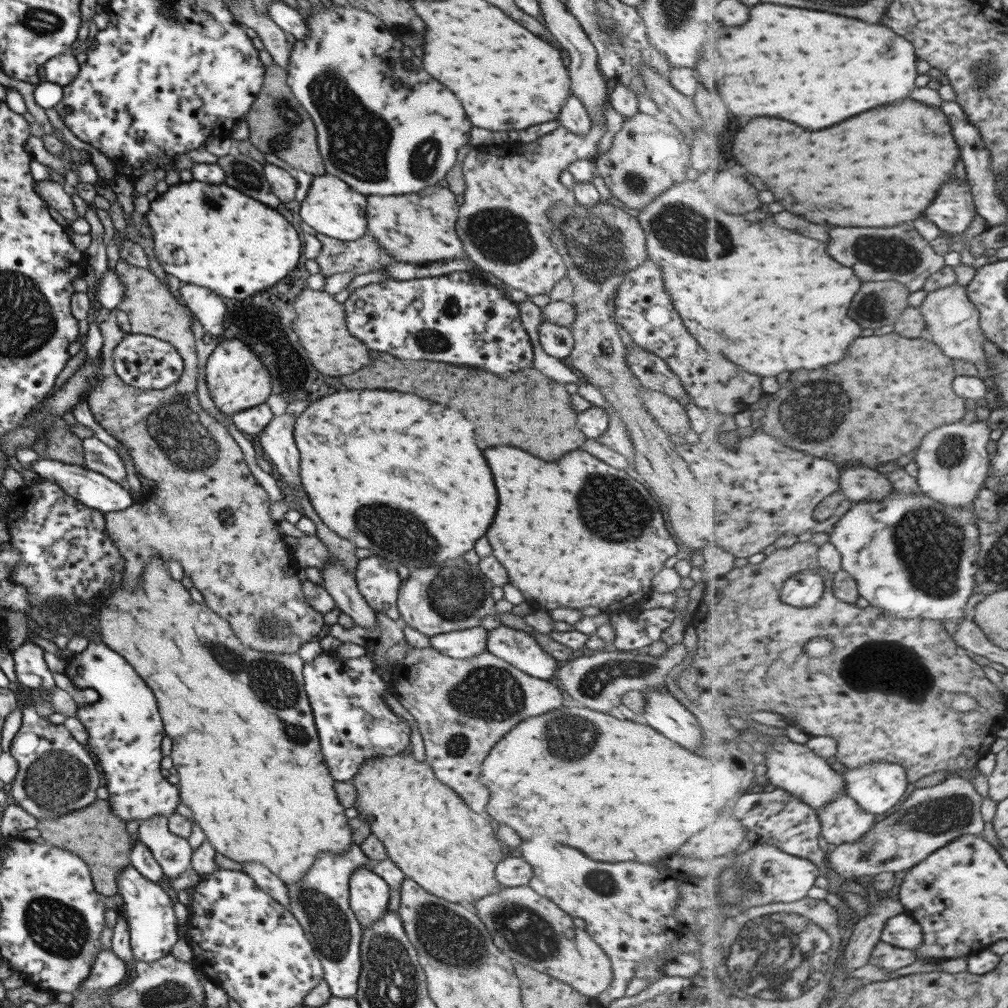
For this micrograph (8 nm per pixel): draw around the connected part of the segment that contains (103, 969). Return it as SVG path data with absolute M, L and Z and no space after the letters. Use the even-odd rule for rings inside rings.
M112 948L102 949L98 953L88 977L72 994L78 996L78 994L84 993L84 990L109 989L116 986L124 976L127 976L126 969L124 962L114 954Z

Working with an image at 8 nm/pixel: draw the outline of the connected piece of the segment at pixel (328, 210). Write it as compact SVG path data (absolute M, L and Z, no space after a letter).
M318 175L314 177L304 202L300 204L300 216L317 233L336 240L358 240L367 233L367 196L356 192L338 177Z

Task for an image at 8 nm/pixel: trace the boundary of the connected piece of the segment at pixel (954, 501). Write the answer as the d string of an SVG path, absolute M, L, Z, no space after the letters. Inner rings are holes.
M976 420L974 424L966 424L964 421L956 422L956 424L946 424L939 427L934 432L926 435L924 444L920 446L920 450L915 456L919 465L918 480L920 481L921 490L926 496L944 502L948 506L956 506L956 508L974 508L974 502L980 494L980 490L986 487L989 472L991 470L992 455L988 452L992 440L992 428L988 425L987 420Z

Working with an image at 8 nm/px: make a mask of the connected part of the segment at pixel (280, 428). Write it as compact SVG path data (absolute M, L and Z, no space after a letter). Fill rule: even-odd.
M288 412L282 415L273 415L272 421L256 435L259 439L259 448L270 462L276 466L280 478L289 486L288 490L295 494L295 488L291 484L301 487L298 480L298 450L294 446L294 416Z

